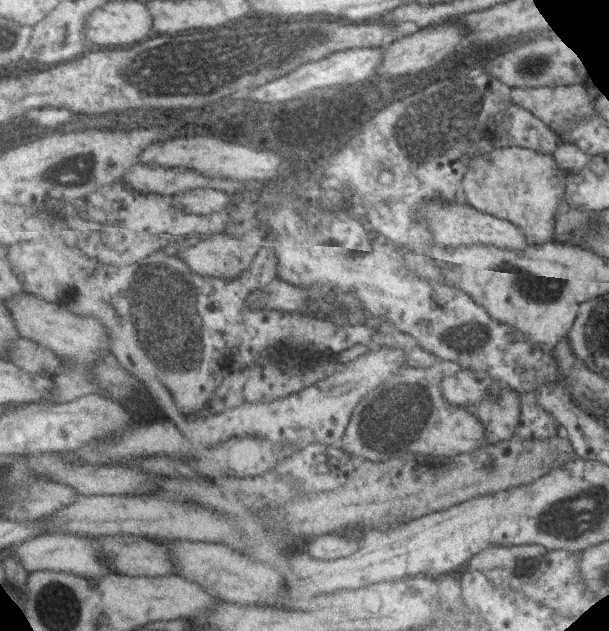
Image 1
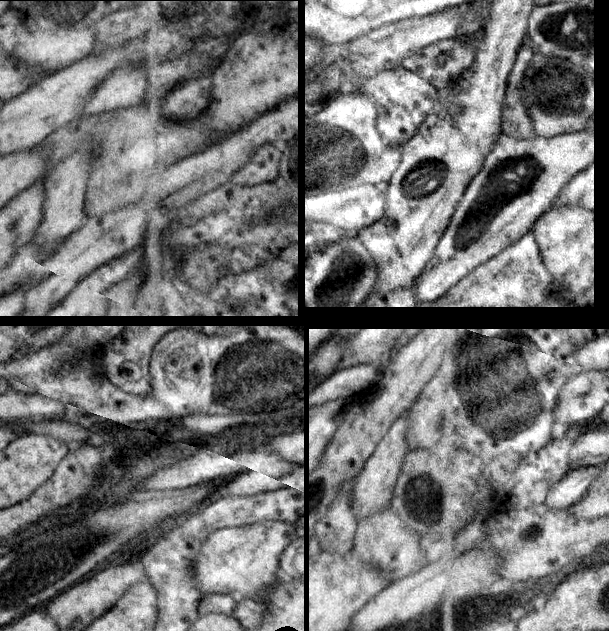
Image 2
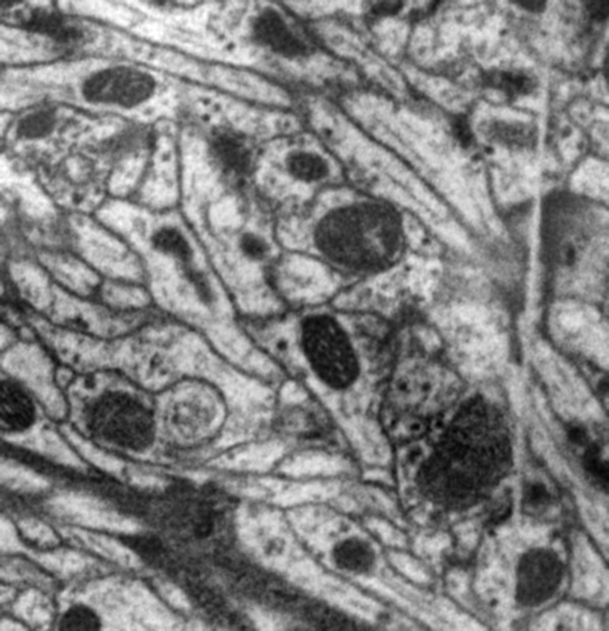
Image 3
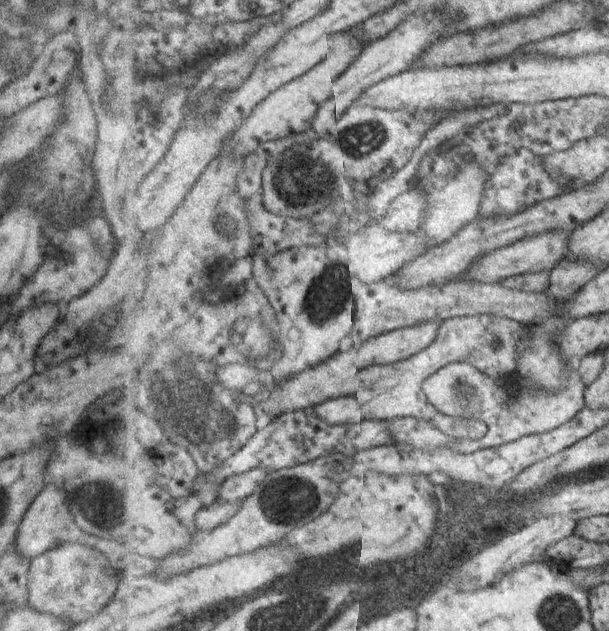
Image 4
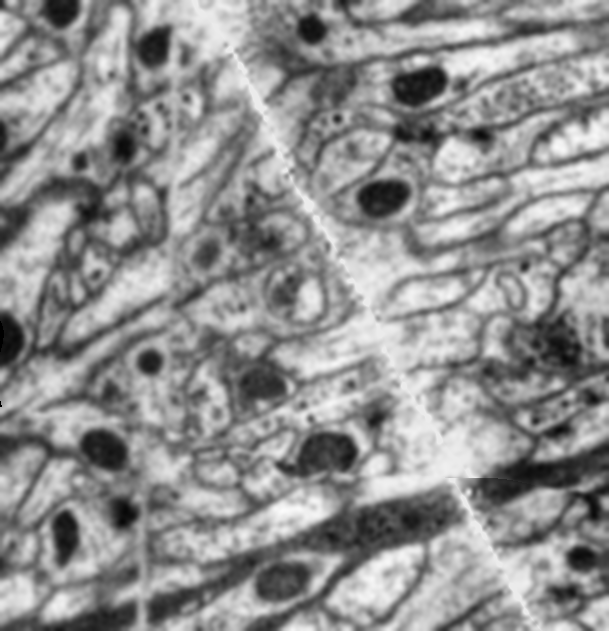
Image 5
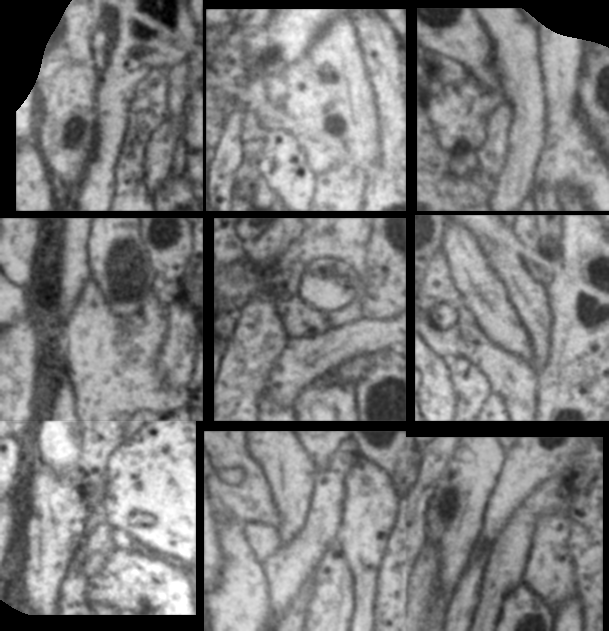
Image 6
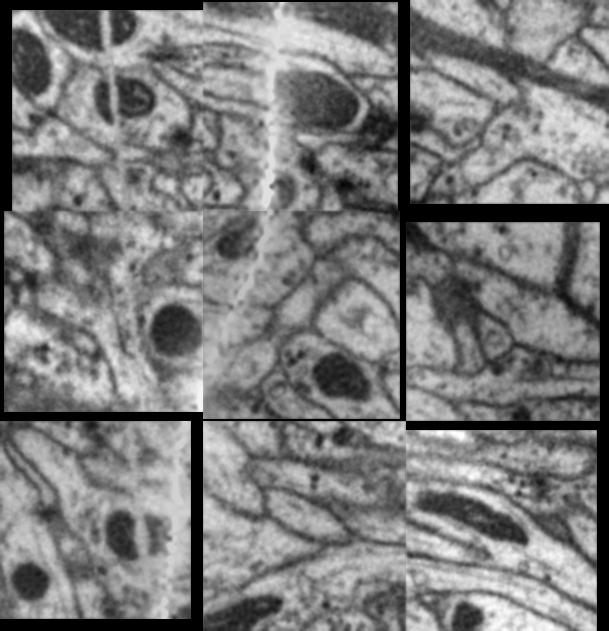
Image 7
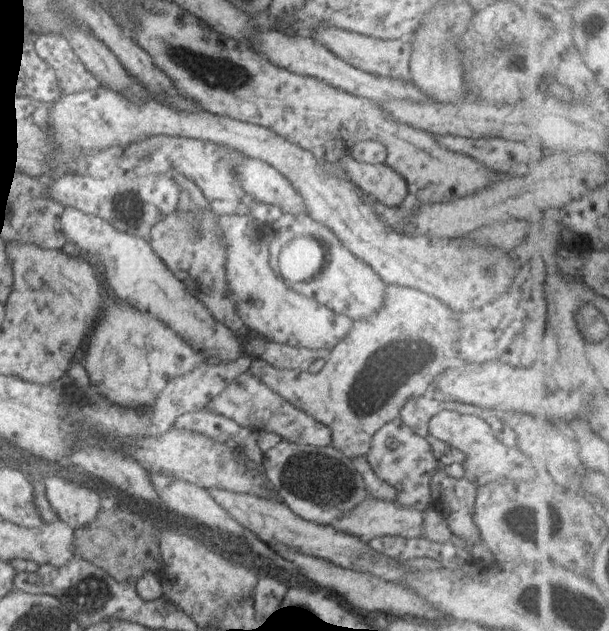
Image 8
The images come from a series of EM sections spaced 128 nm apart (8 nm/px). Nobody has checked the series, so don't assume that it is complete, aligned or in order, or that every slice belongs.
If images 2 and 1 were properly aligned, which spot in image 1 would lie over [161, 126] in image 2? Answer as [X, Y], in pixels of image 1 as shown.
[278, 547]

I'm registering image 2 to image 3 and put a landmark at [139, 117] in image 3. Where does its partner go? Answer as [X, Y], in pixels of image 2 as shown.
[548, 54]

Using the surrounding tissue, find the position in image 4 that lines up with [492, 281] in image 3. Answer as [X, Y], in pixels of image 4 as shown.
[168, 216]

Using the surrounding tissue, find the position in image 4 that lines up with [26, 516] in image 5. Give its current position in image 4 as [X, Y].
[11, 569]

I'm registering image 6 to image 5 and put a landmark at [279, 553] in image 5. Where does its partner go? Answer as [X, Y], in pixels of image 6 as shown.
[105, 152]

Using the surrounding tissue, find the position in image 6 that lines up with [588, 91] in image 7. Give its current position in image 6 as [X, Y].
[13, 488]

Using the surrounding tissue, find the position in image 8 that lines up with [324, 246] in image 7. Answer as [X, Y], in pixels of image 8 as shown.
[332, 333]

